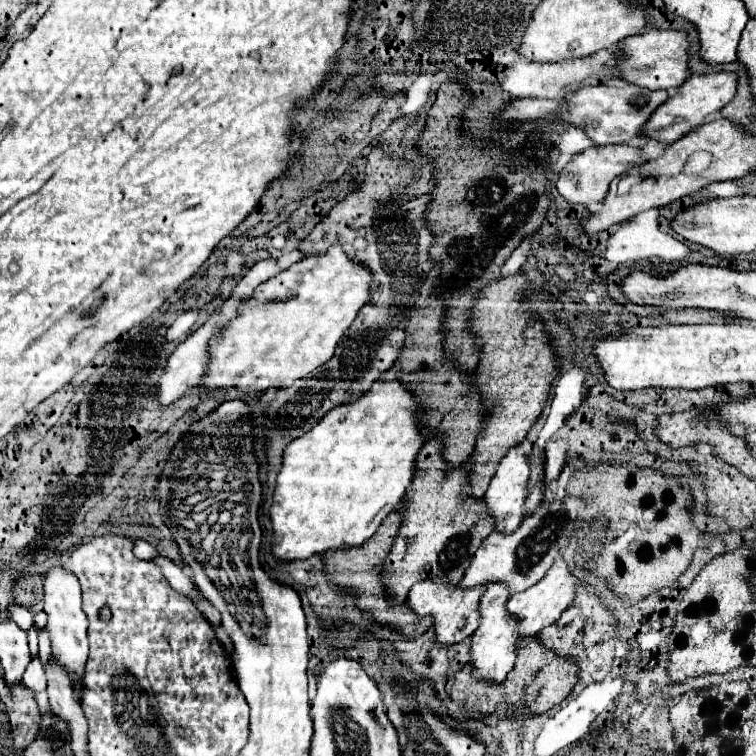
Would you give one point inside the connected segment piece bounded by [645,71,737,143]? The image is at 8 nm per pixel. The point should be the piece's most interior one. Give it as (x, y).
(702, 95)

